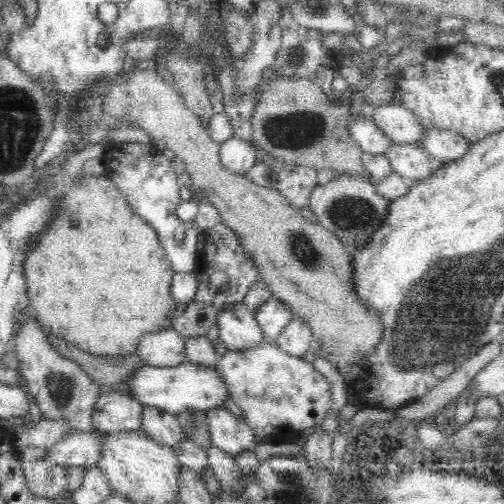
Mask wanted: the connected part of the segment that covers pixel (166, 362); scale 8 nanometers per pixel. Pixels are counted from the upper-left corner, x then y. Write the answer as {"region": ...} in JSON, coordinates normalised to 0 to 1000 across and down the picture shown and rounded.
{"region":[[[341,649],[294,659],[276,677],[266,702],[278,706],[282,720],[294,726],[347,728],[371,718],[367,675]]]}

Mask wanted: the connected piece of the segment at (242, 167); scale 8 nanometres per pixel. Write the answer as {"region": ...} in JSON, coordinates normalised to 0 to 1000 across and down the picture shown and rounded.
{"region":[[[460,272],[435,290],[440,327],[454,339],[488,347],[508,325],[510,294],[504,282]]]}

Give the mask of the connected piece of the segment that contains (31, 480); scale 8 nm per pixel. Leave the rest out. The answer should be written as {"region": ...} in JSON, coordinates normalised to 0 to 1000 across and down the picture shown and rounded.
{"region":[[[91,911],[50,917],[44,925],[54,964],[67,986],[109,988],[137,964],[135,925]]]}

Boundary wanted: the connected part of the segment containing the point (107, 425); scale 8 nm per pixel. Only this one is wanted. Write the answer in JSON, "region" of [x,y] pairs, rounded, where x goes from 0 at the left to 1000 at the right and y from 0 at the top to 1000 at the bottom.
{"region":[[[222,774],[198,782],[183,819],[185,849],[200,859],[276,855],[286,808],[258,780]]]}

